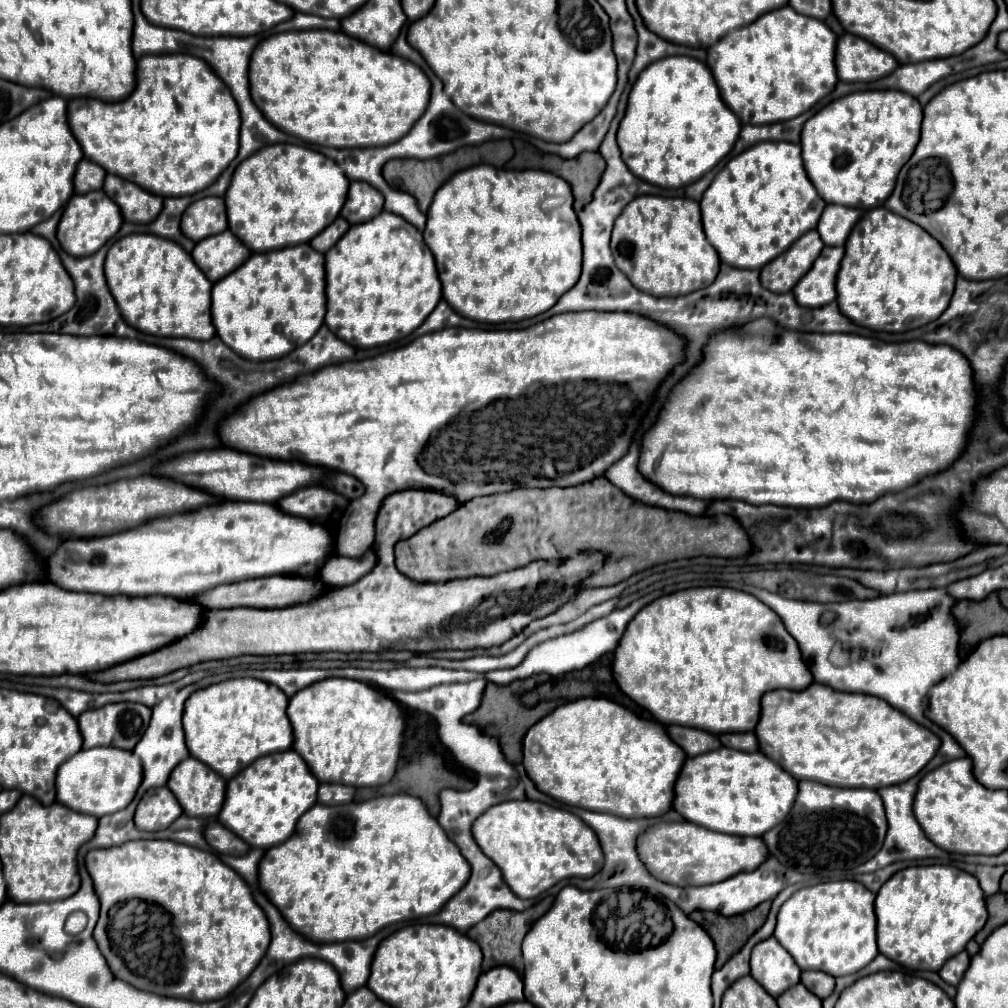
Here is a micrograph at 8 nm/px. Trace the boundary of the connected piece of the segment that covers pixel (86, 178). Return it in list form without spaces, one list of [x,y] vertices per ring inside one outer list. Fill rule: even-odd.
[[[80,160],[78,168],[76,168],[76,176],[74,176],[74,190],[76,194],[80,192],[90,192],[90,190],[100,190],[102,182],[104,182],[104,168],[100,168],[96,162],[92,160]]]

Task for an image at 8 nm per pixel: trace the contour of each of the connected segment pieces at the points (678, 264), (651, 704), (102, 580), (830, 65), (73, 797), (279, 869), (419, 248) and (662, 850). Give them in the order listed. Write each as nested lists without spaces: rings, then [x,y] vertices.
[[[638,196],[614,222],[612,256],[632,284],[652,296],[682,296],[696,292],[716,278],[720,258],[708,244],[700,206],[690,198]]]
[[[714,586],[714,588],[688,588],[688,590],[678,590],[674,594],[662,596],[654,602],[650,602],[648,606],[644,606],[634,620],[628,624],[628,632],[624,634],[624,640],[620,640],[620,648],[616,650],[614,656],[614,680],[618,682],[618,686],[622,688],[624,694],[628,694],[634,702],[638,702],[642,708],[650,710],[658,720],[666,722],[666,724],[684,724],[684,726],[696,726],[702,730],[710,730],[714,734],[720,732],[746,732],[746,730],[754,730],[758,720],[760,720],[760,700],[766,692],[776,690],[776,688],[792,688],[792,690],[800,690],[806,688],[808,684],[814,682],[812,672],[808,672],[808,666],[804,664],[798,644],[796,640],[792,640],[792,636],[786,632],[782,620],[776,616],[776,612],[772,612],[766,604],[762,604],[760,600],[756,600],[752,594],[746,594],[742,590],[734,590],[734,588],[722,588],[722,586]]]
[[[224,502],[208,508],[200,508],[188,514],[174,514],[170,518],[150,520],[134,530],[126,530],[112,536],[92,538],[92,540],[68,540],[52,556],[52,580],[60,588],[74,592],[98,592],[106,596],[126,594],[126,596],[174,596],[188,600],[204,590],[216,588],[220,584],[232,584],[236,580],[264,578],[264,576],[288,576],[296,574],[302,566],[312,566],[326,562],[321,568],[321,580],[330,587],[342,587],[352,584],[366,576],[368,570],[376,566],[374,550],[368,550],[360,558],[336,556],[336,534],[324,524],[312,522],[308,518],[280,514],[276,504],[266,502]]]
[[[784,6],[766,12],[760,20],[748,24],[748,28],[738,28],[724,36],[724,40],[708,48],[706,64],[716,78],[722,100],[732,108],[742,124],[774,124],[800,116],[836,88],[836,40],[838,36],[824,20],[802,16],[794,8]]]
[[[90,748],[80,750],[58,768],[56,794],[58,802],[78,810],[82,814],[94,814],[96,818],[126,808],[144,780],[144,768],[140,758],[132,750],[120,748]]]
[[[392,794],[392,796],[378,796],[366,802],[350,802],[350,804],[340,804],[340,806],[326,806],[326,804],[314,804],[296,824],[296,832],[282,844],[272,846],[266,850],[264,858],[260,860],[258,868],[258,882],[264,892],[268,892],[268,898],[276,908],[280,908],[282,916],[308,940],[316,942],[344,942],[344,940],[362,940],[368,936],[374,936],[378,930],[384,926],[402,922],[402,920],[414,920],[420,916],[430,916],[442,910],[444,902],[448,902],[460,888],[464,886],[464,880],[468,880],[468,860],[460,856],[460,850],[452,840],[448,840],[446,832],[440,828],[438,820],[426,810],[426,804],[410,794]]]
[[[382,212],[380,216],[354,224],[326,254],[326,298],[328,312],[324,324],[340,336],[340,340],[356,348],[374,348],[410,336],[436,308],[442,298],[442,284],[430,248],[424,244],[422,232],[402,216]]]
[[[658,822],[638,838],[638,854],[652,876],[678,886],[720,882],[738,872],[756,870],[770,858],[762,838],[742,838],[714,832],[692,822]]]

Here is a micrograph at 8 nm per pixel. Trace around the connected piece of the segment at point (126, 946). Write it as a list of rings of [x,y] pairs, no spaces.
[[[134,840],[134,842],[126,842],[122,846],[112,846],[112,848],[102,848],[102,850],[90,850],[86,856],[86,868],[94,880],[94,888],[96,894],[100,898],[100,920],[94,928],[94,938],[98,942],[100,952],[104,954],[104,958],[108,960],[108,966],[112,968],[114,976],[118,976],[120,980],[146,990],[146,992],[154,992],[160,996],[174,996],[174,998],[186,998],[186,1000],[198,1000],[198,1002],[212,1002],[212,1000],[222,1000],[226,998],[230,992],[236,990],[236,984],[244,982],[248,978],[248,974],[256,968],[256,964],[262,960],[264,952],[268,950],[270,944],[270,928],[268,928],[268,920],[264,916],[264,910],[254,902],[252,890],[250,886],[244,882],[244,878],[234,872],[230,866],[226,866],[216,854],[194,848],[194,846],[186,846],[180,842],[172,842],[172,840]]]

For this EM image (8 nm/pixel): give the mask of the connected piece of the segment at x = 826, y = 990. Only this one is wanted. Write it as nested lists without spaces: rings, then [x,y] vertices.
[[[802,972],[802,984],[822,1000],[834,990],[834,978],[826,972]]]

